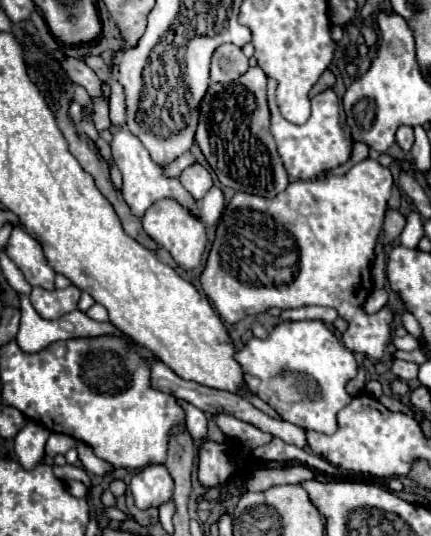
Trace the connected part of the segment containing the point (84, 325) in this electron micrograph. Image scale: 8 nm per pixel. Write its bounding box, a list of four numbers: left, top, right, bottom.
[16,294,124,354]

